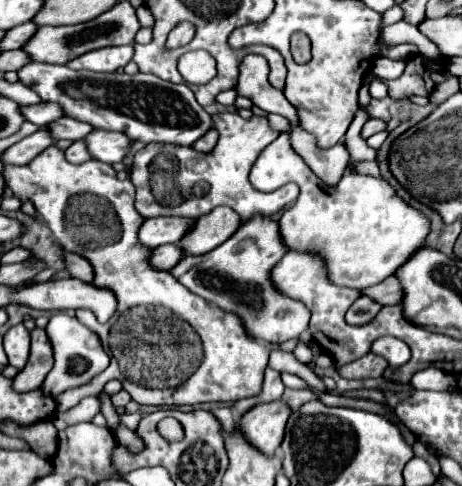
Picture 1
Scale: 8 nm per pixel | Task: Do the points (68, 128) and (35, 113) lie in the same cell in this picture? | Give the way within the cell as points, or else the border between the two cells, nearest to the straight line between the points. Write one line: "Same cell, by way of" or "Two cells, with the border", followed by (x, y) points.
Two cells, with the border (45, 128), (48, 124), (54, 122), (54, 120), (58, 120), (58, 118), (64, 117), (65, 115)

